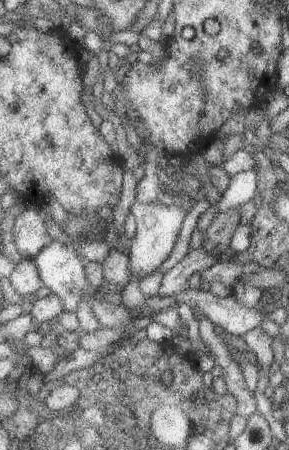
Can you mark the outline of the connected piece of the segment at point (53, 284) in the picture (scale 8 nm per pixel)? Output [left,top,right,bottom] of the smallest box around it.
[33,240,90,312]

